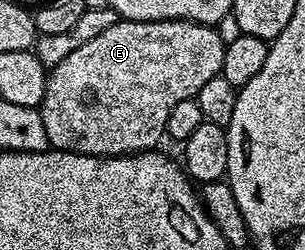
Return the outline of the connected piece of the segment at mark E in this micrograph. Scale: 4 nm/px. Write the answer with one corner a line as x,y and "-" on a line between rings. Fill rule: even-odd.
120,19
105,33
100,33
98,37
93,37
93,41
85,41
81,49
73,49
61,65
50,68
47,84
45,85
45,97
39,104
41,121
45,121
45,133
48,144
57,151
72,151
78,155
101,155
110,157
112,155
135,155
138,151
154,151
160,146
159,142
164,142
167,134
167,122
169,113
173,113
173,108
180,101
195,98
195,94
201,89
201,85
206,85
213,81
215,75
223,70
223,58
225,57
225,39
219,36
214,26
206,23
190,23
184,19
166,19
165,21
133,21
132,19

